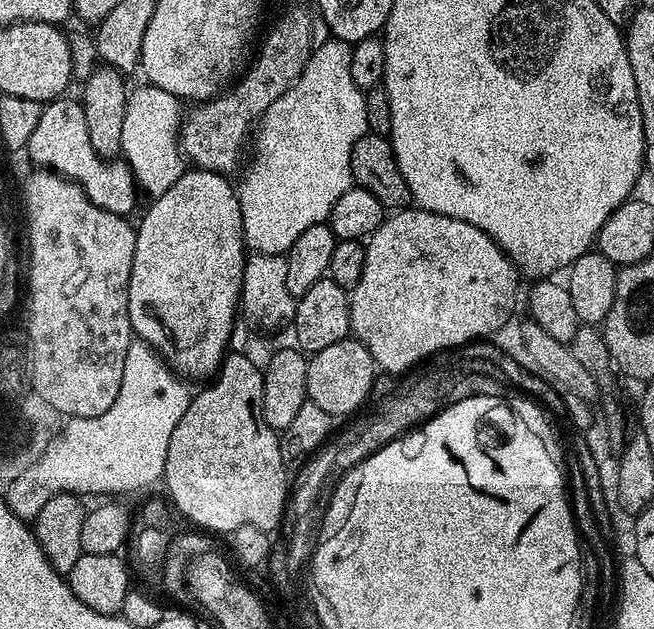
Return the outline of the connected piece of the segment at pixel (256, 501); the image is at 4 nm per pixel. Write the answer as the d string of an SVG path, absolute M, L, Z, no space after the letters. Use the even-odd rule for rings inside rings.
M232 350L225 355L224 361L220 364L220 369L216 371L216 375L201 387L205 388L197 396L195 393L189 399L186 414L182 414L178 426L174 426L174 434L170 434L170 446L166 450L166 466L164 467L162 484L168 487L167 499L176 505L176 509L180 511L181 517L185 521L193 520L196 523L193 525L199 526L212 534L214 532L227 534L238 526L258 526L264 532L271 533L273 530L279 529L280 521L284 518L284 506L287 504L290 495L290 479L288 480L290 469L282 462L282 450L280 449L280 438L277 429L271 428L262 414L264 373L259 363L256 365L250 357L244 355L248 354L240 350Z

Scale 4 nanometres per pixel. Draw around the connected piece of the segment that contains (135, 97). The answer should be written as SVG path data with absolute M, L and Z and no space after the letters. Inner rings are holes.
M141 84L128 96L126 118L123 119L121 147L123 159L133 171L137 187L150 198L161 196L186 171L186 162L179 147L182 108L179 97L161 87Z

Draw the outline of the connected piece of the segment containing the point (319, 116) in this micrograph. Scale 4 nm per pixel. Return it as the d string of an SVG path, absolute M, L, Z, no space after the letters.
M328 38L325 44L317 43L312 50L312 56L306 62L304 72L291 86L286 90L286 94L282 94L282 98L278 98L258 121L258 127L254 132L254 144L256 140L256 149L251 149L250 159L247 161L246 167L243 169L244 181L238 184L238 195L240 198L240 209L242 210L242 226L244 227L244 243L253 253L261 252L262 254L270 254L271 256L279 256L287 253L290 246L294 246L294 242L298 242L298 234L302 234L302 230L310 230L310 226L322 224L327 221L329 214L334 210L334 202L338 202L338 198L342 198L342 194L346 194L346 190L353 187L352 167L350 166L350 154L354 150L354 142L358 142L358 138L369 135L369 128L366 122L366 102L365 89L354 86L354 78L350 78L350 58L352 57L352 45L344 43L343 40Z

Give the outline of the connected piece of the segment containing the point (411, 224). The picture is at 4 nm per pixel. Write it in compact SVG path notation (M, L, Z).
M409 206L403 210L393 211L385 215L384 220L366 240L366 266L362 266L362 278L350 292L350 318L352 319L351 335L361 340L370 350L377 365L388 372L404 372L411 364L440 352L443 348L456 348L467 340L479 341L491 337L506 323L517 310L516 308L516 276L518 269L511 259L504 257L503 247L491 240L478 226L470 226L470 222L462 222L458 218L446 218L442 214L428 212L419 206Z

